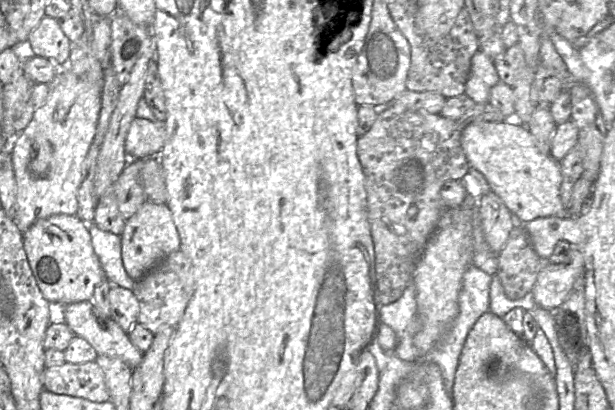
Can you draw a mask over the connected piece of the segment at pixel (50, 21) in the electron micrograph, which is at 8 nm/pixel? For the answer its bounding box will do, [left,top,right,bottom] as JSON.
[27,16,72,64]

